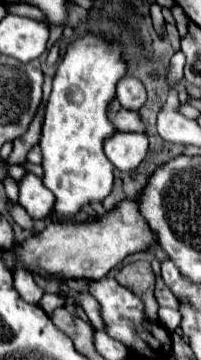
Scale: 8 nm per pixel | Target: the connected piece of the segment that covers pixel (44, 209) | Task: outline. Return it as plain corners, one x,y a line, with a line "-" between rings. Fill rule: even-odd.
27,171
19,181
19,203
33,219
41,219
47,217
53,207
53,193
43,187
43,181
35,173

